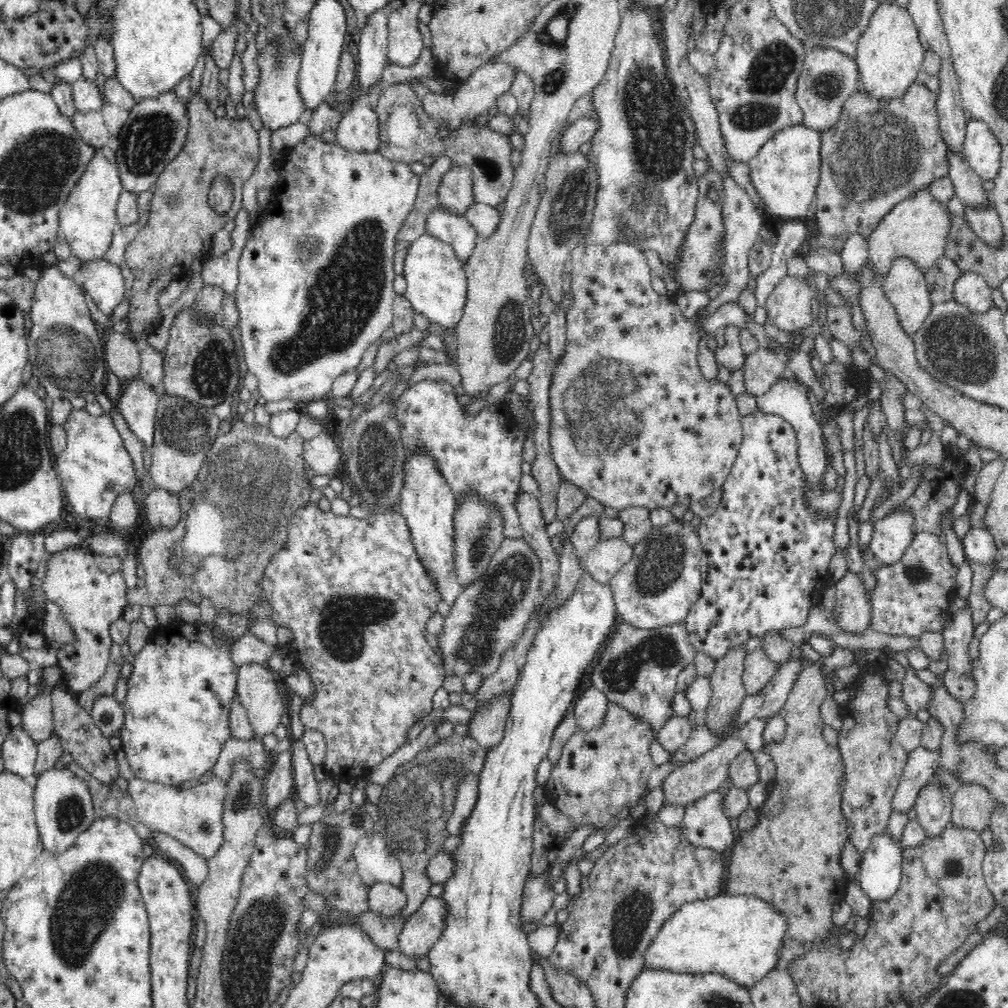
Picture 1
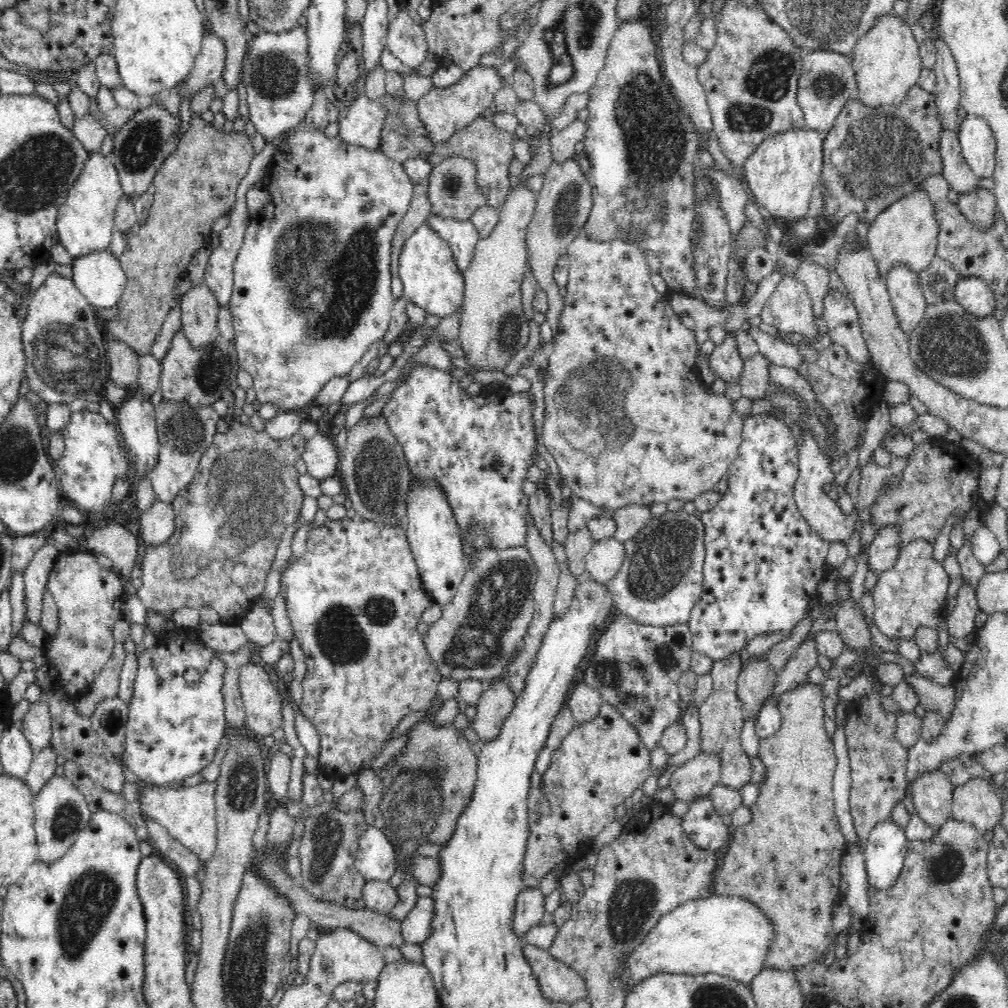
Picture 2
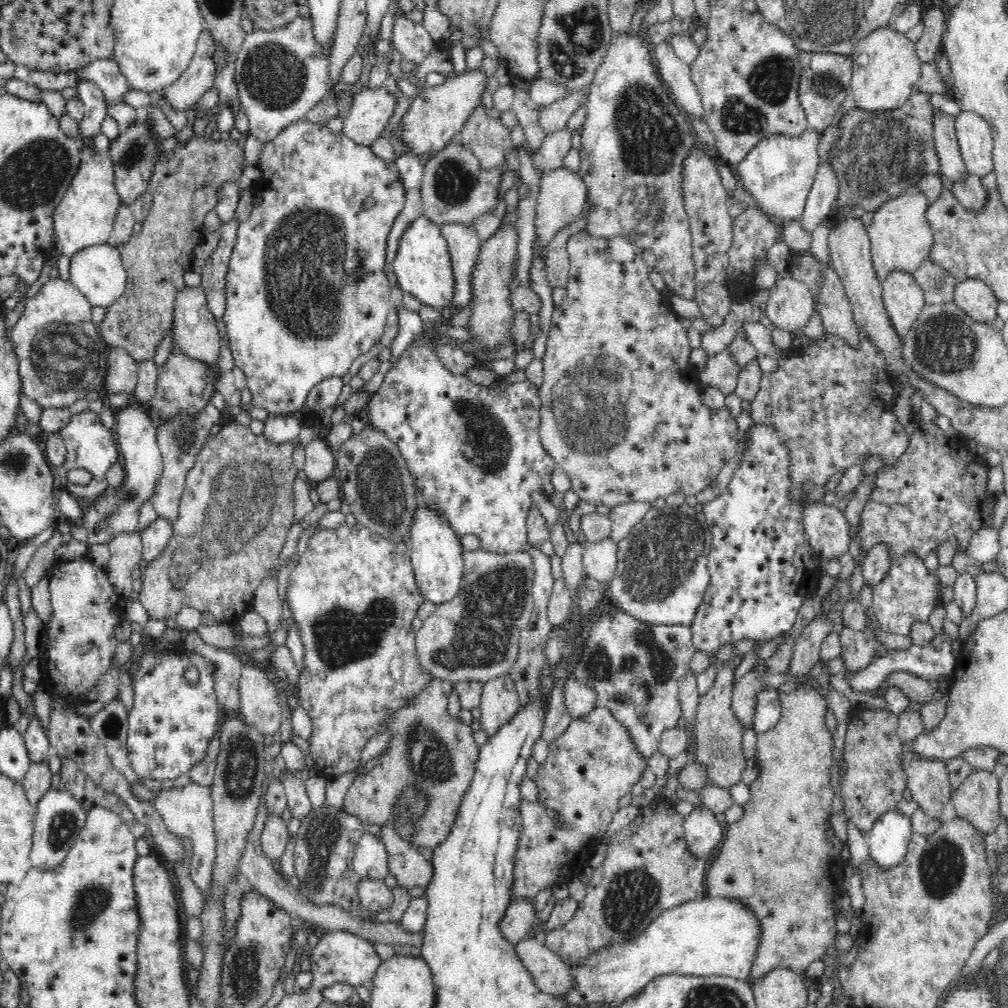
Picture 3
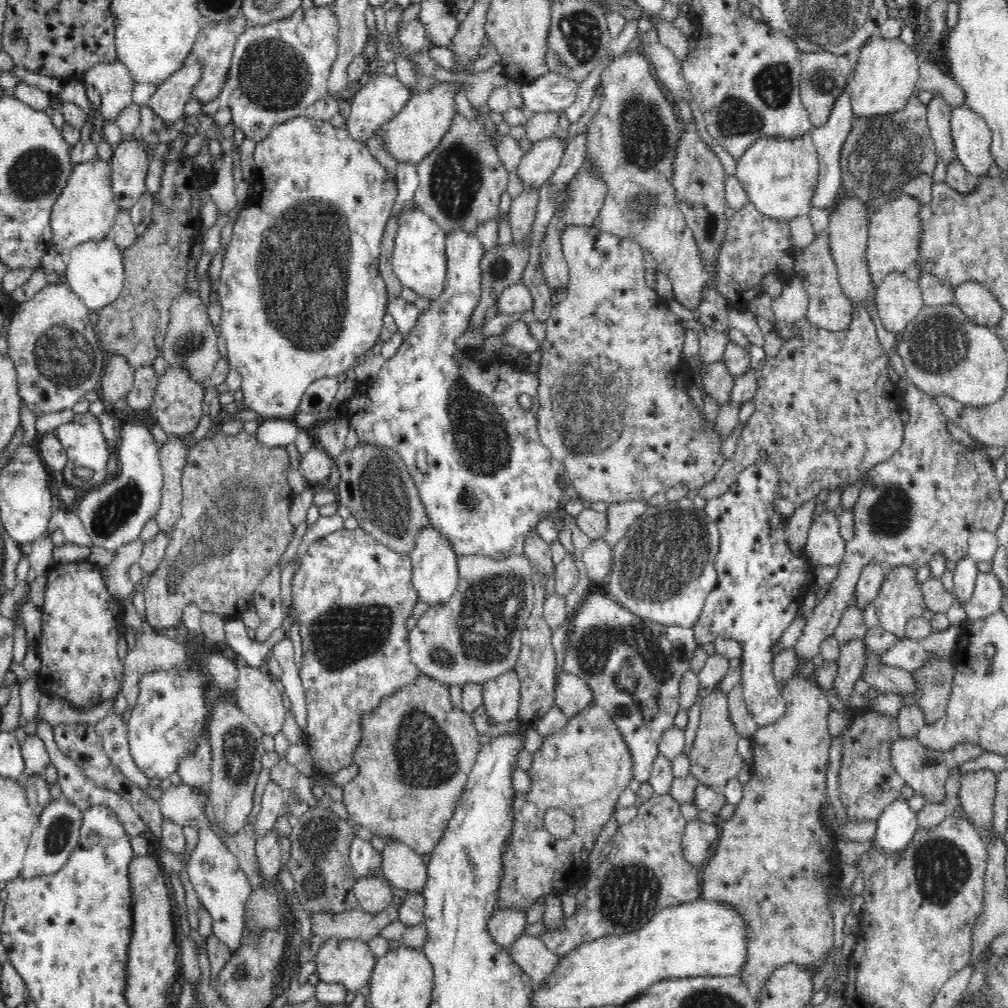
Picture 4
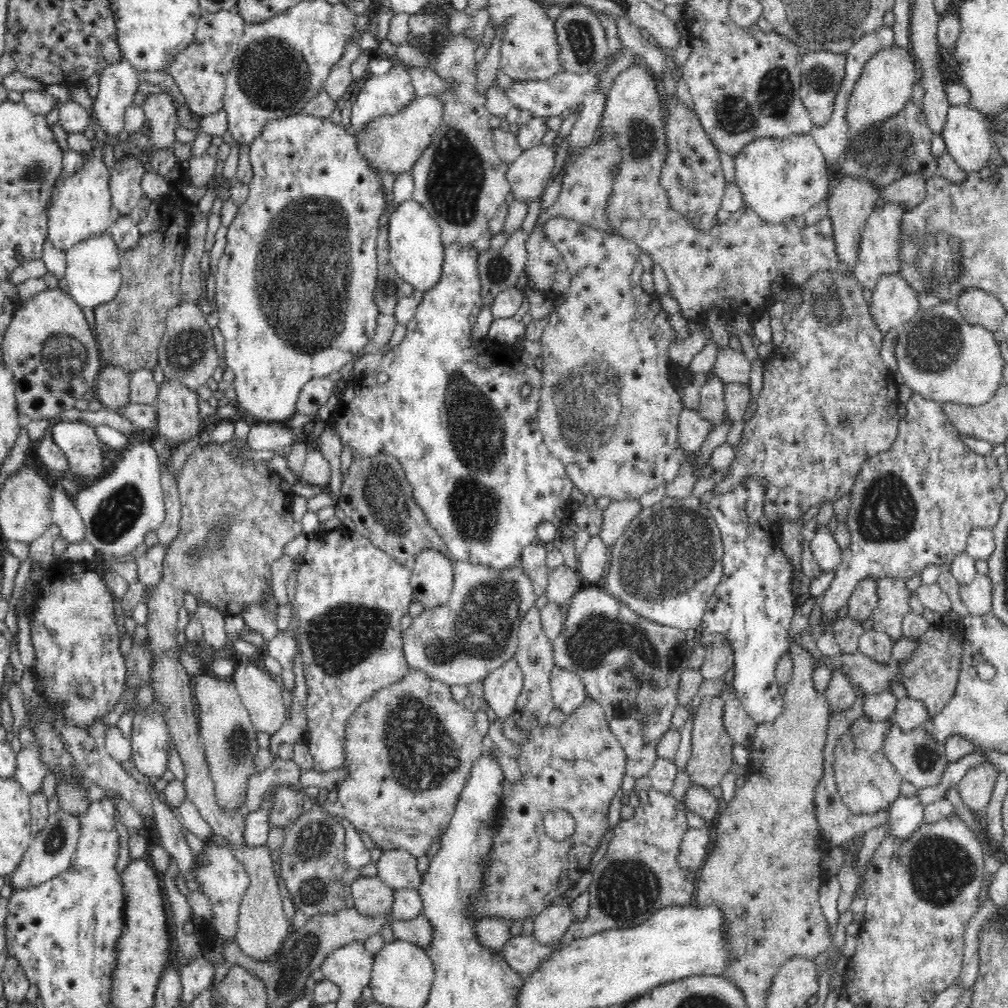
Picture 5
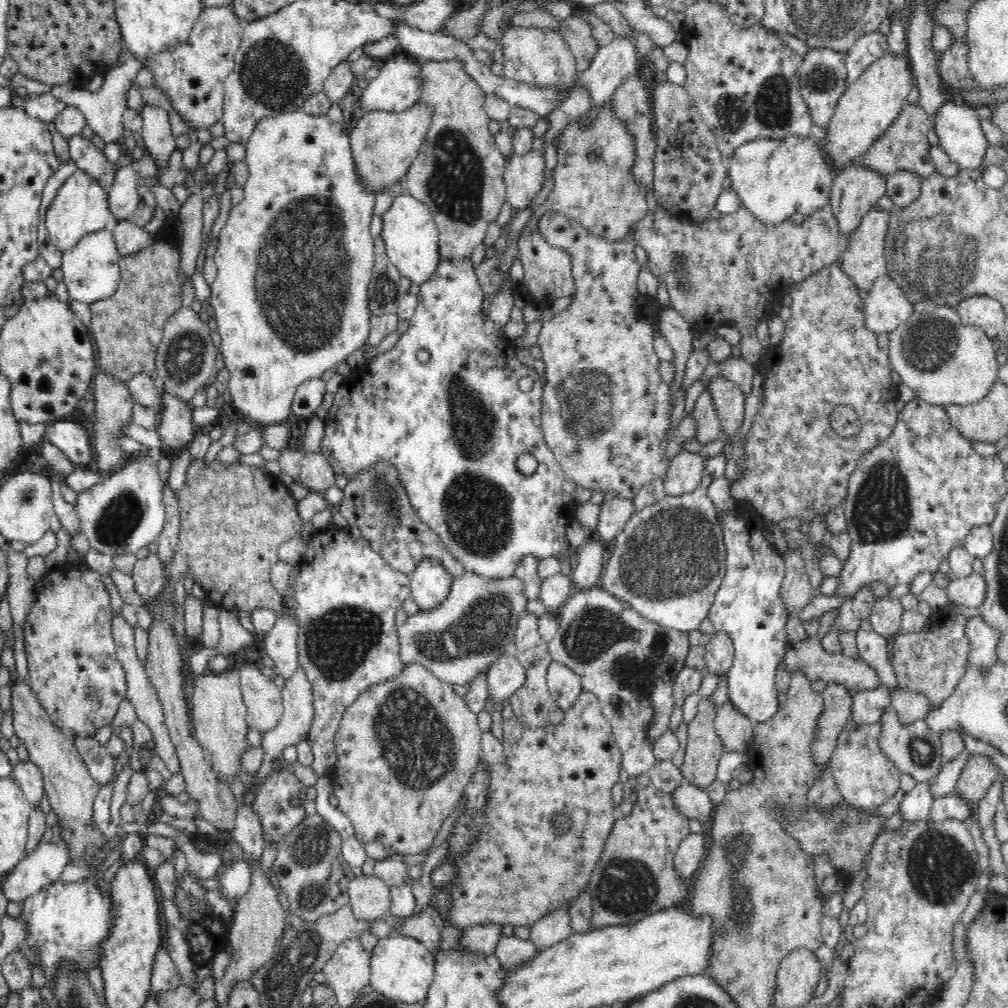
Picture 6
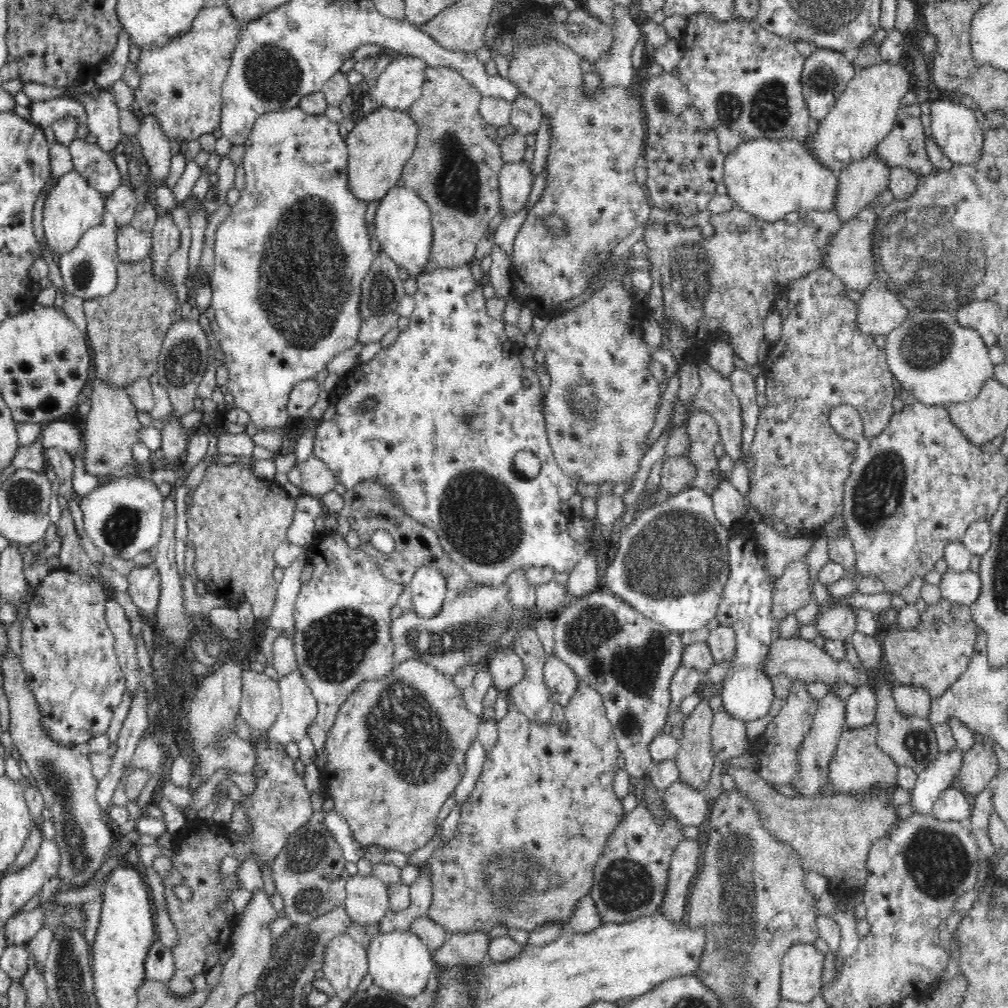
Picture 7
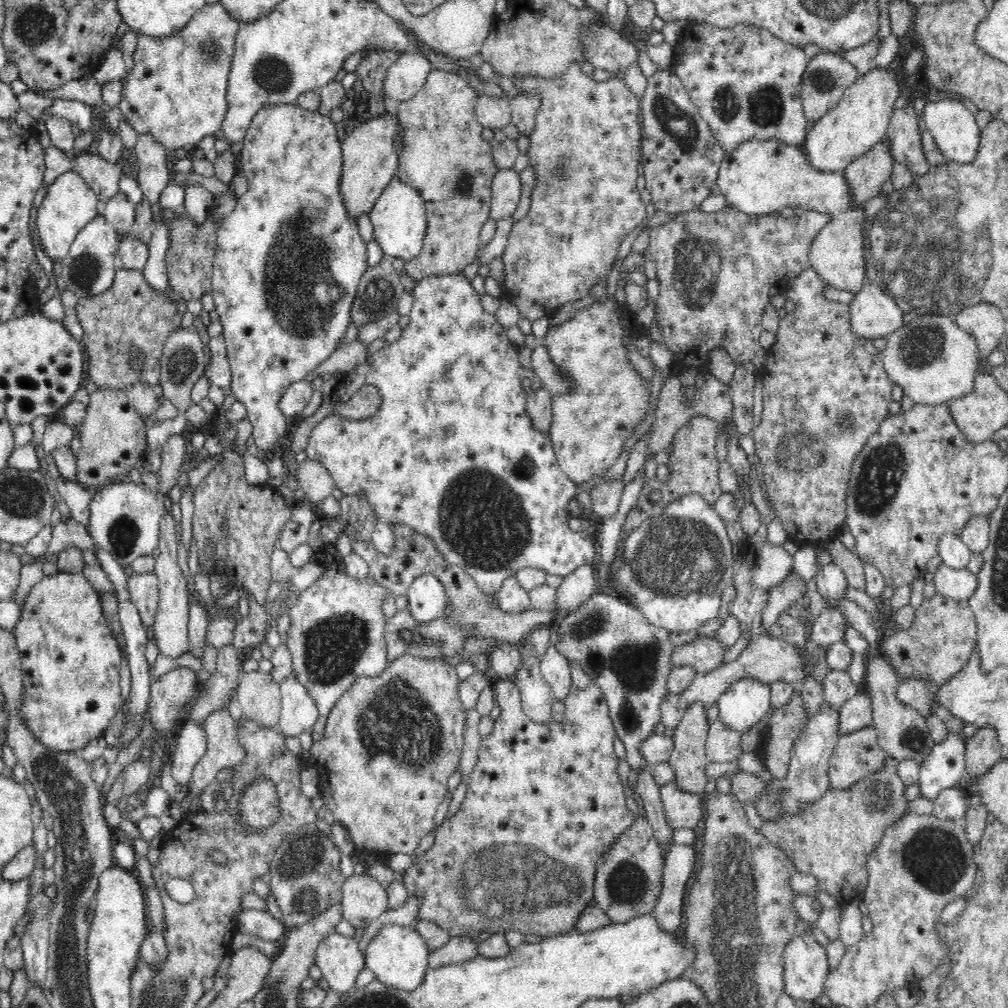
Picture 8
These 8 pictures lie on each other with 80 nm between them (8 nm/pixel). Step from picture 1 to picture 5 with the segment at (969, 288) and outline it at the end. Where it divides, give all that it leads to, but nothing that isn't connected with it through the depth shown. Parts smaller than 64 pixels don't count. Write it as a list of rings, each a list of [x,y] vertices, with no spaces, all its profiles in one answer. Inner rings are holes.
[[[982,290],[962,292],[956,305],[968,323],[980,325],[993,333],[1000,330],[1007,315],[1003,304],[996,297]]]

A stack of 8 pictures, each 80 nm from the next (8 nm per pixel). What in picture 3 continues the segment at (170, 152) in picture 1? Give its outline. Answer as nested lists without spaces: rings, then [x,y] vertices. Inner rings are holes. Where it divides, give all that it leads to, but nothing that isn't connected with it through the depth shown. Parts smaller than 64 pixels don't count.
[[[149,119],[142,122],[136,121],[125,130],[121,131],[117,138],[111,141],[108,155],[114,167],[114,185],[116,194],[120,196],[122,204],[130,206],[146,193],[153,174],[154,166],[160,157],[160,140],[155,138],[156,132],[152,128]]]

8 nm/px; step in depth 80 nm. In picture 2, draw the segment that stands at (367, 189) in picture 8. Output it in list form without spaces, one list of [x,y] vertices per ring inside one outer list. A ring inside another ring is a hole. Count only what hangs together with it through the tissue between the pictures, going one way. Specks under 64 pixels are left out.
[[[482,65],[481,67],[474,68],[472,71],[464,74],[464,77],[449,87],[441,88],[433,86],[428,93],[418,100],[417,110],[419,118],[422,118],[422,122],[426,124],[428,132],[430,132],[430,138],[432,138],[434,142],[447,142],[456,131],[468,126],[474,118],[478,118],[478,116],[482,114],[487,114],[486,110],[488,110],[489,106],[492,106],[494,94],[496,94],[502,86],[510,83],[504,82],[504,78],[502,78],[499,70],[500,68],[487,68],[485,65]]]

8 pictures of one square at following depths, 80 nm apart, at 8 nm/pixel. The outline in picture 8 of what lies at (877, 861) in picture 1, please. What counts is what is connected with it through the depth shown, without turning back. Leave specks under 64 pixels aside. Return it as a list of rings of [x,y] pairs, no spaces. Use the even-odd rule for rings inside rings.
[[[948,730],[946,740],[932,746],[932,752],[926,756],[926,760],[919,768],[919,786],[922,798],[936,800],[942,790],[963,785],[967,776],[965,767],[966,742],[963,741],[964,739],[966,739],[964,733]]]

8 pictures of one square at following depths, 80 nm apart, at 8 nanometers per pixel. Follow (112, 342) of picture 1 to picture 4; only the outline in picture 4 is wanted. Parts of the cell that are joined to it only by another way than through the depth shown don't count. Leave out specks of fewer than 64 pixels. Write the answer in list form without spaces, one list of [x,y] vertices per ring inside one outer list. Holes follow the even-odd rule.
[[[107,357],[99,378],[104,401],[115,404],[126,397],[134,384],[134,371],[135,368],[128,366],[124,358]]]

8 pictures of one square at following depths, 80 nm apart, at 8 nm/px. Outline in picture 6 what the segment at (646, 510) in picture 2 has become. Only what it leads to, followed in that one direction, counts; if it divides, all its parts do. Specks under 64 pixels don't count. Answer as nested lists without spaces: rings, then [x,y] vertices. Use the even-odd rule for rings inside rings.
[[[614,497],[600,504],[597,535],[602,537],[606,544],[612,542],[624,531],[624,526],[634,513],[633,499]]]

